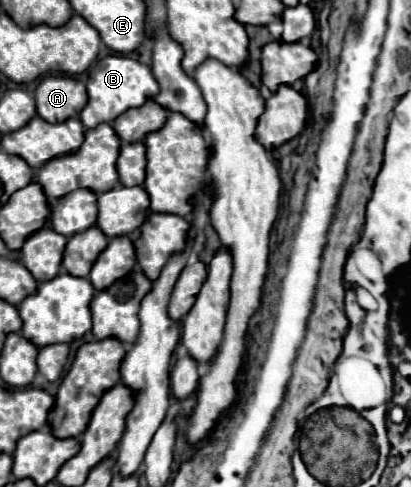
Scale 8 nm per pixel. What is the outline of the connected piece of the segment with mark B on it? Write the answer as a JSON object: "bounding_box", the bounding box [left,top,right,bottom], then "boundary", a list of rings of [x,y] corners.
{"bounding_box":[79,55,159,129],"boundary":[[[107,55],[105,59],[95,61],[87,73],[86,89],[89,99],[85,109],[79,113],[79,119],[87,129],[97,127],[99,123],[113,123],[113,119],[117,119],[117,115],[121,115],[123,111],[141,107],[149,97],[155,97],[159,93],[159,85],[151,69],[125,55]]]}

